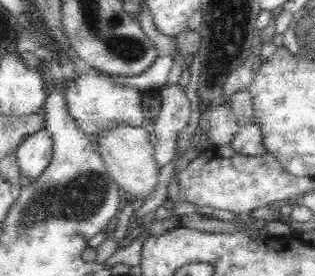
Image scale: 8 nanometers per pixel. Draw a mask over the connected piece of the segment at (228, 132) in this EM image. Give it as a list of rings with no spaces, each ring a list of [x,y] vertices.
[[[222,104],[218,108],[212,108],[204,120],[210,142],[214,146],[226,146],[230,144],[230,140],[238,134],[238,120],[236,114],[232,112],[232,108],[228,104]]]

